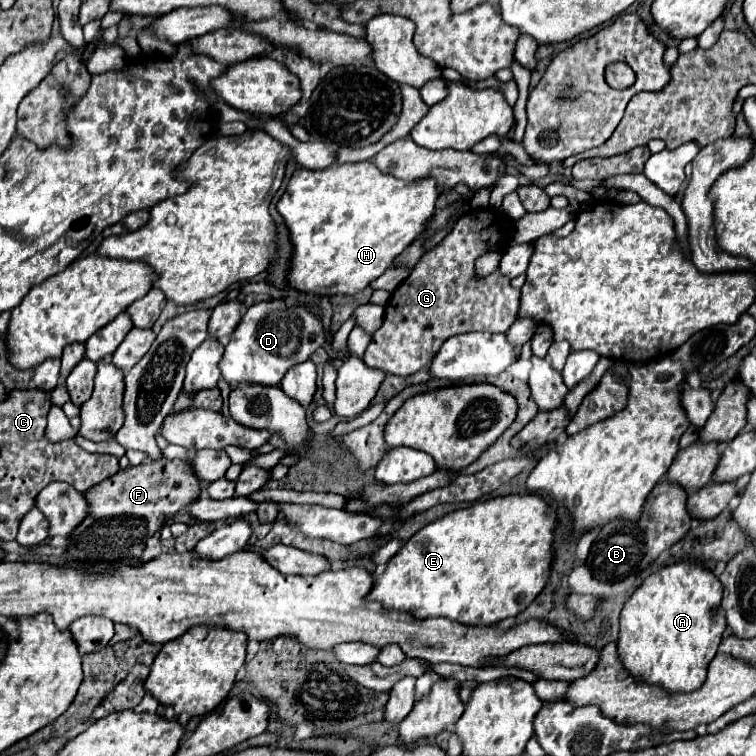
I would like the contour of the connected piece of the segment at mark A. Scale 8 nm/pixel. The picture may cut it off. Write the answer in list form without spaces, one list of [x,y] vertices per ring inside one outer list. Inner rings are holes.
[[[679,562],[645,578],[645,582],[625,602],[621,612],[617,652],[619,660],[623,662],[623,668],[635,680],[639,682],[645,680],[645,684],[661,686],[671,694],[699,690],[699,686],[703,686],[703,680],[707,676],[707,666],[717,654],[717,646],[721,644],[721,636],[727,628],[721,610],[721,596],[723,596],[721,582],[699,564]]]

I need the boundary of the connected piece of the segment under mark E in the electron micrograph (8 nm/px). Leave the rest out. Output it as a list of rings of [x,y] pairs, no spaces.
[[[511,494],[511,496],[503,496],[503,498],[491,498],[491,500],[485,500],[485,502],[475,502],[469,508],[453,510],[453,512],[445,514],[443,518],[427,524],[419,532],[415,532],[401,546],[401,550],[387,562],[387,570],[373,578],[373,588],[365,598],[369,602],[381,602],[383,608],[391,610],[391,612],[407,612],[407,614],[415,616],[417,620],[443,616],[443,618],[449,618],[453,622],[465,624],[465,626],[493,626],[503,618],[511,618],[511,616],[517,616],[519,612],[523,612],[535,600],[535,596],[543,590],[543,586],[547,582],[547,576],[549,576],[549,564],[551,564],[551,558],[553,558],[553,552],[551,552],[551,540],[553,540],[551,530],[553,530],[553,526],[555,526],[555,512],[537,494]]]

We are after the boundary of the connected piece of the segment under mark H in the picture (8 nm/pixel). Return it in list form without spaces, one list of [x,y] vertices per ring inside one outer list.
[[[369,160],[355,164],[339,164],[337,168],[307,170],[299,168],[293,172],[285,194],[277,202],[277,210],[285,220],[289,230],[289,240],[293,246],[293,256],[287,270],[287,286],[297,288],[311,296],[355,296],[367,288],[375,278],[379,278],[391,264],[393,258],[411,240],[423,232],[427,220],[435,210],[435,182],[421,180],[419,184],[403,184],[393,176],[379,172]]]

